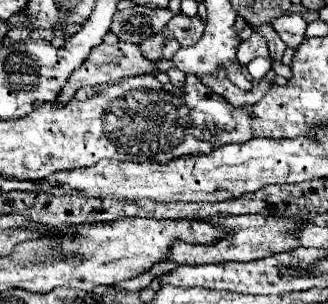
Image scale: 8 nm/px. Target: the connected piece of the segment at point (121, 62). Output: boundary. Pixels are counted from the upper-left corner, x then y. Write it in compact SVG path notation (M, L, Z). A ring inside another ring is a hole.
M116 43L116 45L98 45L92 49L92 53L88 55L88 59L84 61L84 65L80 69L76 69L76 73L72 73L72 77L68 79L68 85L64 85L64 89L58 93L56 101L64 103L70 101L74 97L74 89L80 87L94 87L94 85L102 85L102 83L118 83L124 77L134 77L134 75L144 75L144 73L152 73L156 71L156 63L150 63L146 57L142 57L140 47L134 43Z

